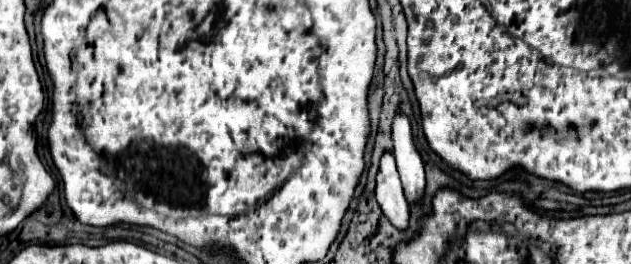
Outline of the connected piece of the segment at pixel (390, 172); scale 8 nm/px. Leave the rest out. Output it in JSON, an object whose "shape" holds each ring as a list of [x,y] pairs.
{"shape":[[[385,151],[379,161],[377,173],[377,187],[375,187],[377,203],[381,205],[383,213],[397,229],[405,229],[409,221],[409,205],[403,193],[403,185],[395,167],[395,157],[391,151]]]}

